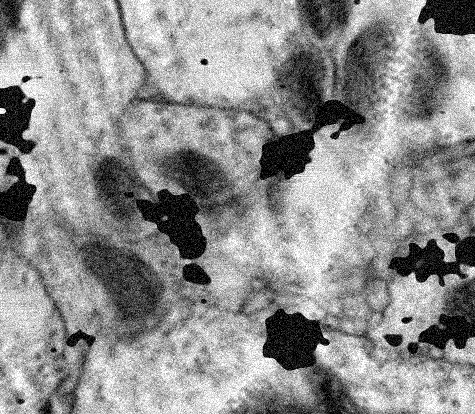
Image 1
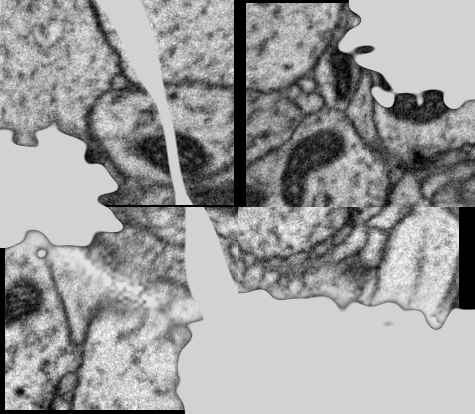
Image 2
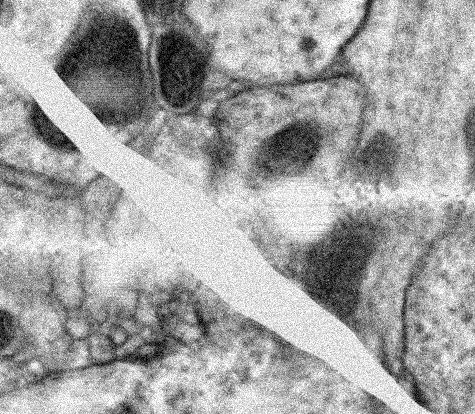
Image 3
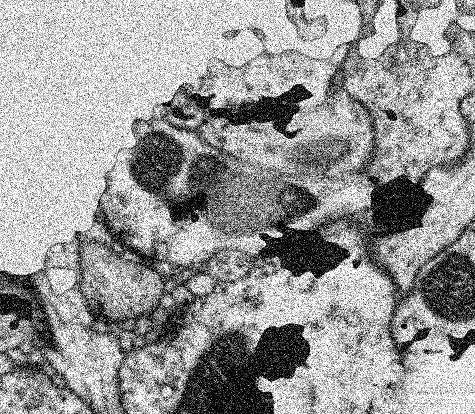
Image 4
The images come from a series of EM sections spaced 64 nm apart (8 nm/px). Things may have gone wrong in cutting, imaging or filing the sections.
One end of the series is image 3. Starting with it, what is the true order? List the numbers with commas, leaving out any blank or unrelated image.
3, 1, 2, 4

